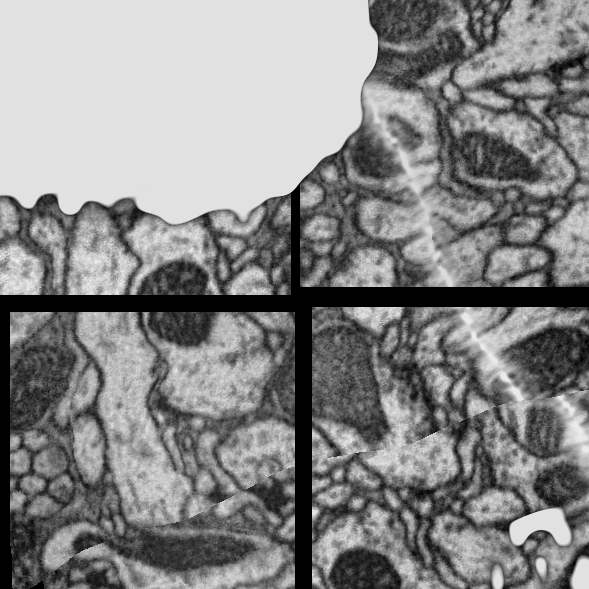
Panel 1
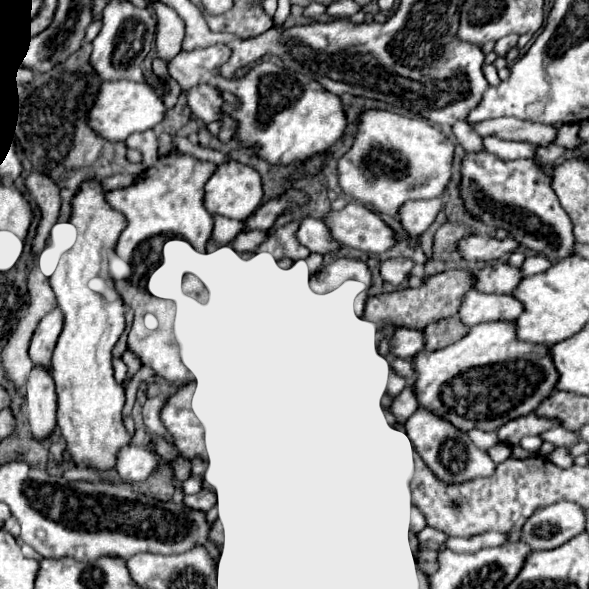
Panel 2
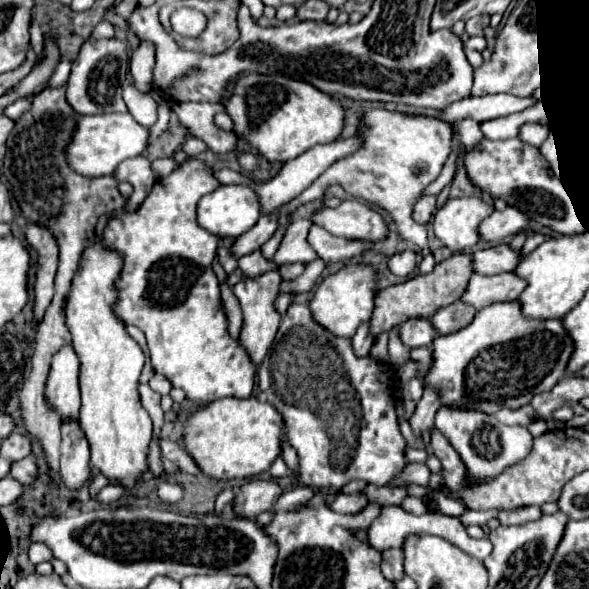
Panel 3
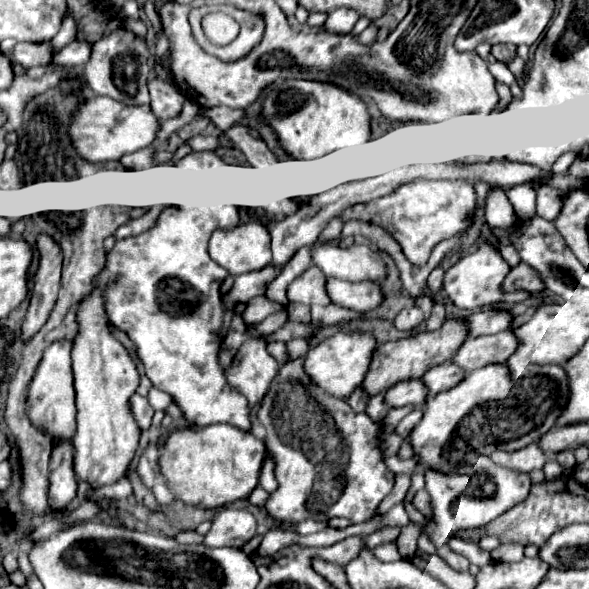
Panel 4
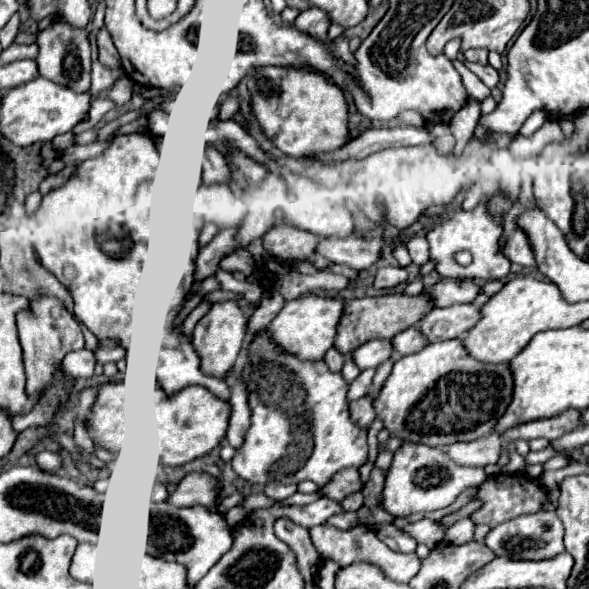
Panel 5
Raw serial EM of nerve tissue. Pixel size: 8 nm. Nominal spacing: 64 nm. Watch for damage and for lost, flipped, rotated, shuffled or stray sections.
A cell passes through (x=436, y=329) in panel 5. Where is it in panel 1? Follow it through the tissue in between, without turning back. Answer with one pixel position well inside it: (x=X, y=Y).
(x=505, y=263)

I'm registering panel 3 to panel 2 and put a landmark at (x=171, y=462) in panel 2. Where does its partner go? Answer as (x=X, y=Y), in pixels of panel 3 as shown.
(x=209, y=482)

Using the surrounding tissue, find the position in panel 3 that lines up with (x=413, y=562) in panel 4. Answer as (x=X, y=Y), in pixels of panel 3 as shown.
(x=436, y=513)

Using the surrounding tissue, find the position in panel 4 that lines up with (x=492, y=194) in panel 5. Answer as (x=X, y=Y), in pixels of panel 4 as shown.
(x=508, y=230)

